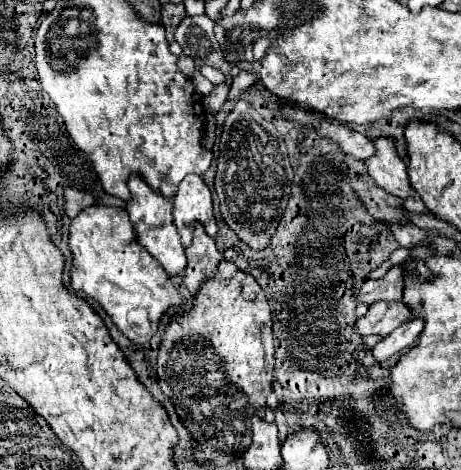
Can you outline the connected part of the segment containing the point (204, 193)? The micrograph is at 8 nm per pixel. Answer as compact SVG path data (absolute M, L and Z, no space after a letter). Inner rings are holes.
M190 174L182 184L178 184L178 192L172 198L174 204L174 224L182 236L182 244L188 246L192 238L186 238L186 228L200 222L204 230L214 238L218 232L214 214L212 214L212 194L202 176Z

